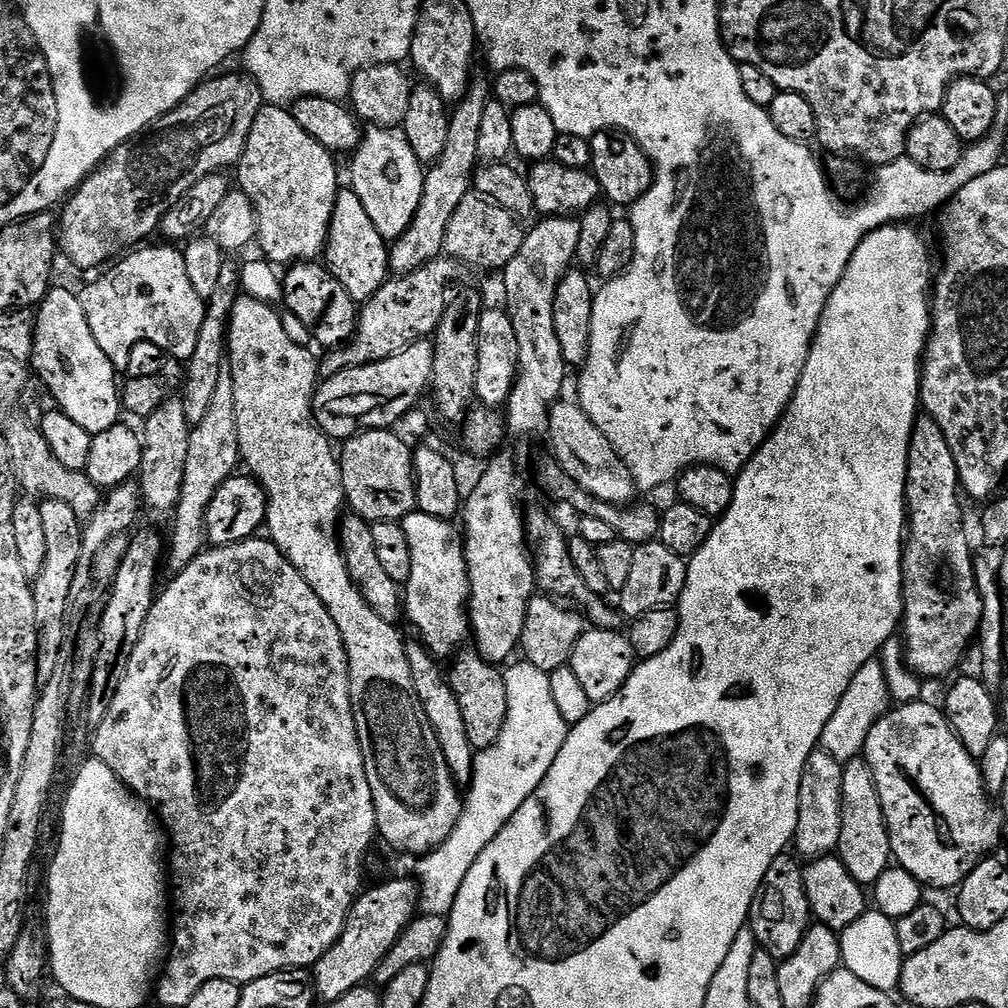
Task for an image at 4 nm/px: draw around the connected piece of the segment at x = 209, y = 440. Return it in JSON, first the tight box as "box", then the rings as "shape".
{"box":[166,366,240,573],"shape":[[[225,366],[222,374],[218,374],[218,387],[215,388],[214,398],[210,401],[210,410],[206,410],[206,418],[202,418],[202,422],[195,424],[190,434],[190,450],[186,458],[180,505],[175,510],[174,523],[171,525],[171,527],[173,526],[172,544],[170,540],[166,548],[166,564],[172,567],[173,573],[181,572],[186,565],[194,562],[194,558],[200,555],[205,547],[206,510],[210,506],[218,486],[222,486],[222,482],[230,479],[240,463],[232,369]]]}

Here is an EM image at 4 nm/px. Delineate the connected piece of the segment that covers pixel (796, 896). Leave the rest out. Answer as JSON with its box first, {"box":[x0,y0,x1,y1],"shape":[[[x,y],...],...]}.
{"box":[748,854,814,962],"shape":[[[785,854],[770,862],[770,870],[766,870],[766,878],[762,878],[762,886],[758,886],[758,894],[748,911],[748,924],[757,945],[778,962],[790,958],[790,954],[798,950],[798,942],[802,942],[804,931],[814,920],[806,898],[804,869],[801,861],[791,855]]]}

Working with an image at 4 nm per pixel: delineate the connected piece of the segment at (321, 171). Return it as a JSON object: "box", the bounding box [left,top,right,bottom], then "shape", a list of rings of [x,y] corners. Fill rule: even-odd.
{"box":[234,106,342,266],"shape":[[[265,106],[260,109],[258,118],[254,118],[254,126],[250,126],[250,134],[246,138],[246,146],[234,173],[240,179],[239,191],[250,198],[256,211],[256,235],[263,259],[273,266],[291,266],[315,261],[324,255],[324,244],[328,240],[330,218],[334,212],[336,193],[341,191],[342,184],[336,177],[336,160],[333,153],[328,152],[292,116],[284,106]]]}

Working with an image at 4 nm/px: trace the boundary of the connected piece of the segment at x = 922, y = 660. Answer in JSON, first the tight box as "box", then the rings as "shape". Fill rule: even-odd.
{"box":[902,414,982,681],"shape":[[[927,414],[917,415],[910,434],[908,451],[908,486],[906,489],[906,539],[904,541],[904,618],[902,639],[908,667],[925,681],[939,676],[951,677],[964,651],[973,647],[982,622],[982,598],[976,589],[974,555],[968,532],[964,529],[964,512],[960,509],[962,489],[954,453],[942,426]]]}

